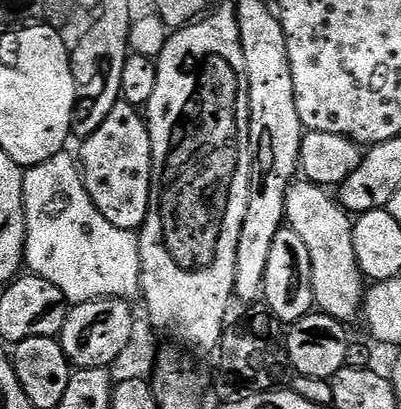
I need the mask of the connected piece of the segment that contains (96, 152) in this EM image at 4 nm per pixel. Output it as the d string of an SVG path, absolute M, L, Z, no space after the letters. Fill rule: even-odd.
M119 99L109 110L109 118L105 118L105 122L101 122L101 126L97 126L97 130L93 130L93 134L89 134L89 138L82 141L80 148L83 149L77 152L77 160L81 165L85 190L89 190L89 198L93 198L97 210L101 210L101 214L105 214L105 218L109 218L109 222L113 222L113 226L117 226L121 230L135 232L142 229L143 224L147 221L147 211L151 205L151 139L149 138L149 130L147 129L144 113L136 105L129 103L125 99Z

